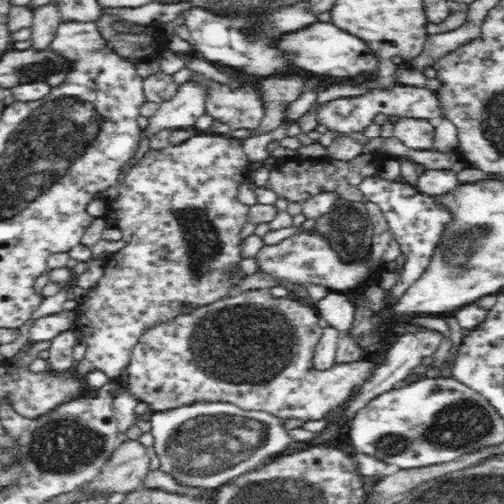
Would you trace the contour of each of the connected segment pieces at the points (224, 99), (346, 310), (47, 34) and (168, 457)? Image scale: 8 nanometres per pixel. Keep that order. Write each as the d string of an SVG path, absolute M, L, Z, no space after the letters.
M195 73L190 76L190 81L203 82L211 88L211 96L206 100L206 112L228 124L231 130L246 128L252 131L260 126L264 118L264 102L257 84L244 83L232 91L228 84L217 83Z
M330 291L315 306L319 316L324 318L330 327L339 330L342 338L349 339L352 336L350 330L354 326L356 313L354 313L355 307L350 303L345 294Z
M49 2L33 10L34 25L31 29L32 47L39 50L49 48L58 26L63 22L56 3Z
M193 402L189 405L174 407L162 412L152 412L149 419L154 436L154 450L161 462L158 468L171 476L176 485L183 488L212 492L228 484L232 478L256 470L264 460L282 454L294 444L290 430L286 428L286 418L265 410L246 410L231 402Z

